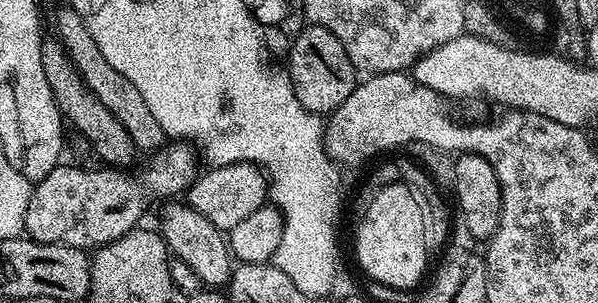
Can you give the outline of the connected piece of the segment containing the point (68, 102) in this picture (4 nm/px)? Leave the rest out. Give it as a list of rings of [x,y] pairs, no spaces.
[[[44,39],[41,43],[42,68],[63,120],[69,126],[72,124],[88,140],[89,147],[96,152],[96,157],[100,160],[97,162],[118,170],[127,170],[135,166],[138,161],[138,150],[134,139],[130,139],[126,127],[122,127],[122,123],[118,123],[118,119],[114,119],[114,115],[106,111],[102,99],[98,99],[98,95],[94,95],[94,91],[86,87],[64,44],[59,39],[51,40]]]

